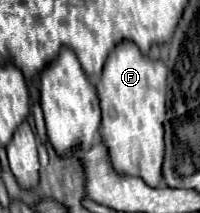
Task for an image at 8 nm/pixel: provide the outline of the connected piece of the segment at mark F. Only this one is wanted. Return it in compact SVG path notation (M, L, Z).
M121 42L109 54L103 76L97 84L97 96L103 112L101 138L109 150L115 172L121 176L137 176L153 188L163 182L165 80L167 66L161 60L143 56L133 42Z

